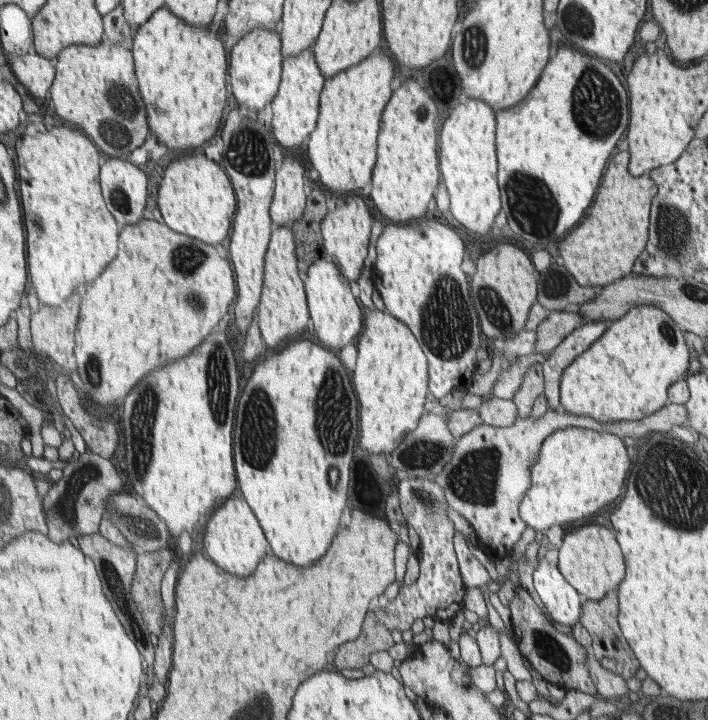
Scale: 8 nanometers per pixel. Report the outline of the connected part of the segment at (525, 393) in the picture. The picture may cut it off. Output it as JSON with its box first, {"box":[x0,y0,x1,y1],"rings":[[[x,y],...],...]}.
{"box":[512,364,544,417],"rings":[[[533,364],[524,375],[522,386],[512,400],[517,406],[517,416],[529,417],[535,400],[544,392],[544,371],[542,364]]]}

